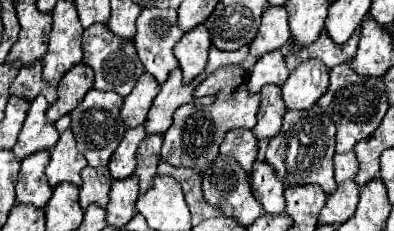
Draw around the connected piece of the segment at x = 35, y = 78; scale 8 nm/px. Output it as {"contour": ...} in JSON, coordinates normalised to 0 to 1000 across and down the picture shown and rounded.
{"contour":[[[86,273],[81,290],[56,290],[41,342],[56,342],[66,429],[81,429],[81,420],[104,407],[127,455],[142,446],[142,429],[147,429],[145,385],[137,385],[124,359],[112,359],[107,273]]]}

